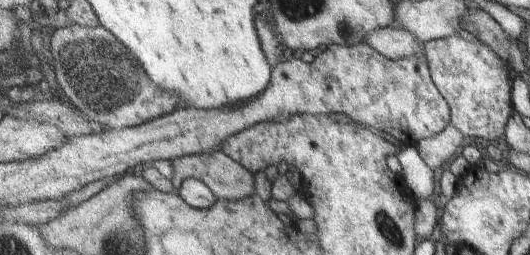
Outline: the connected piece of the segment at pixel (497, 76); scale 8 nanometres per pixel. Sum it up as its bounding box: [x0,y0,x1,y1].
[425,36,512,143]

